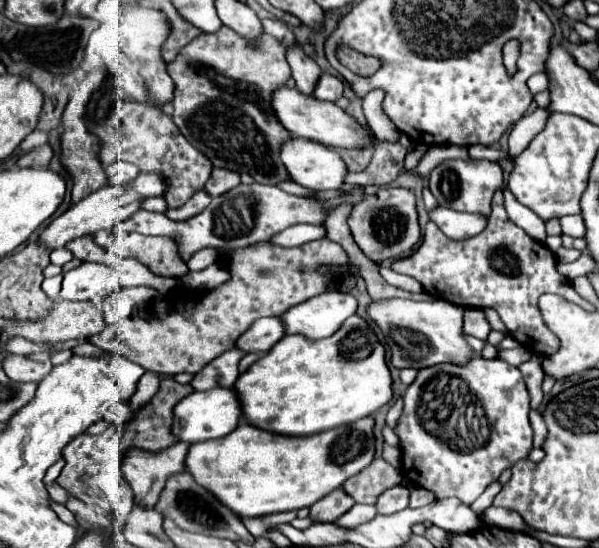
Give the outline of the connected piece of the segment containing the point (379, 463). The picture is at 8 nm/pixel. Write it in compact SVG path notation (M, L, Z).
M375 458L359 474L345 480L343 490L349 492L355 498L355 502L375 504L379 494L383 494L387 488L397 486L401 480L403 480L401 470L397 470L383 458Z

